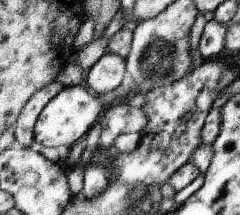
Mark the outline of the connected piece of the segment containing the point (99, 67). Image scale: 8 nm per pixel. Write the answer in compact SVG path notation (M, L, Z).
M105 52L85 71L83 85L93 94L103 95L127 82L124 58Z

